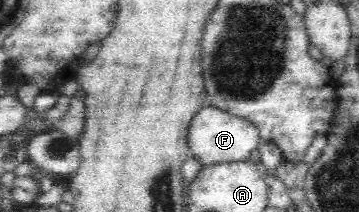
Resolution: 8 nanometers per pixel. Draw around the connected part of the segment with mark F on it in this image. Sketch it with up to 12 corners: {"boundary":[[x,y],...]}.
{"boundary":[[211,106],[188,131],[203,167],[249,160],[260,133]]}

